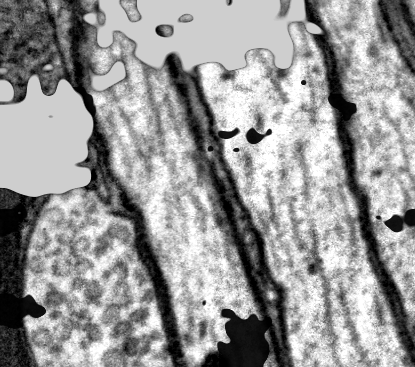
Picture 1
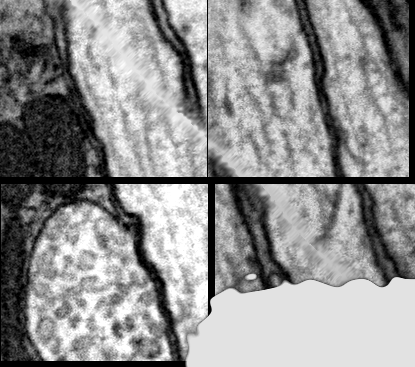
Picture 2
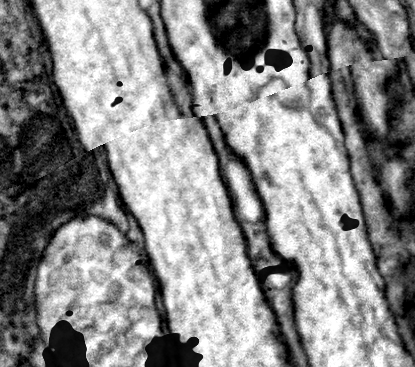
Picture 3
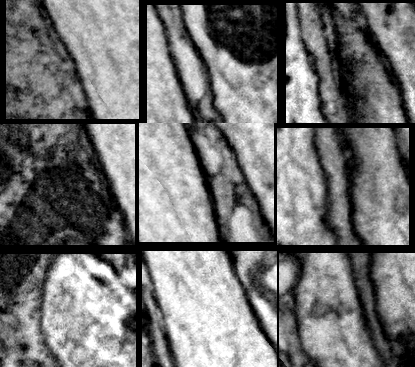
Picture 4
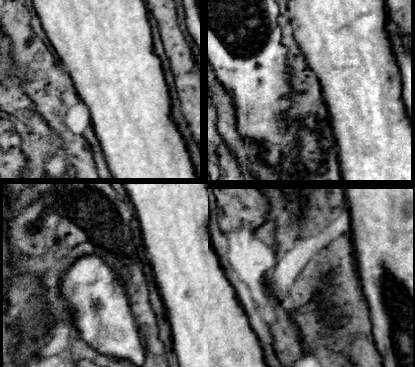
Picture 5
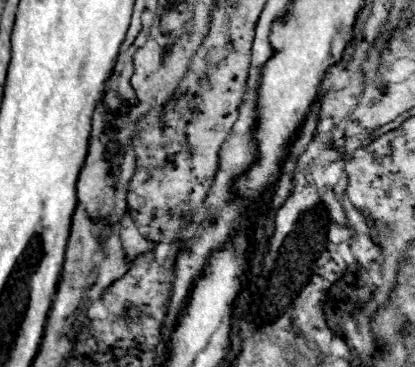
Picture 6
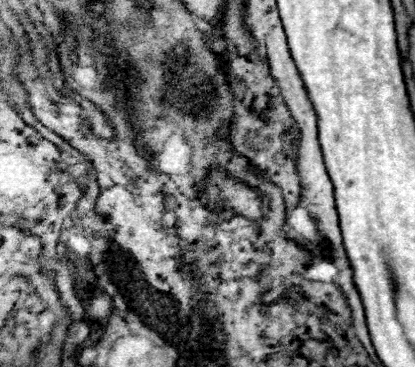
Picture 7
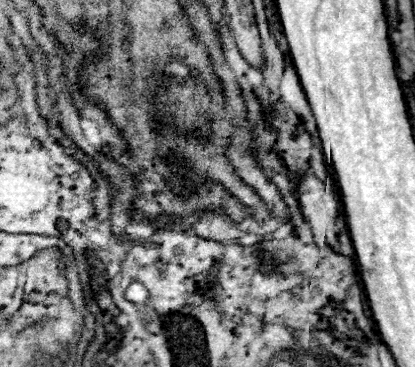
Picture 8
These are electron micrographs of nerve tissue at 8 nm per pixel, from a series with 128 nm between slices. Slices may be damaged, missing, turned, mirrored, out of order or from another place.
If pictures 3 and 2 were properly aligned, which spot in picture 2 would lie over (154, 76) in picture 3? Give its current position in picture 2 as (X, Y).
(158, 62)

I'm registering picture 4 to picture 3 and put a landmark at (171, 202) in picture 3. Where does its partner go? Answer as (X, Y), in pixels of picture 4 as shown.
(164, 208)

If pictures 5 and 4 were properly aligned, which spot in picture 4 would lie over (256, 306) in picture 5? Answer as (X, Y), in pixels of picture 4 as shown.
(256, 302)

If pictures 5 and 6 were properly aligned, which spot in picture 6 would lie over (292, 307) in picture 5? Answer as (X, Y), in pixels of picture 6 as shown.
(120, 302)

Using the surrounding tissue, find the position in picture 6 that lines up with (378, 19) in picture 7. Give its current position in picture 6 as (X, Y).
(36, 19)

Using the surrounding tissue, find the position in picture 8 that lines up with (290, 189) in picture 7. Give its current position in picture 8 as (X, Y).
(290, 199)

